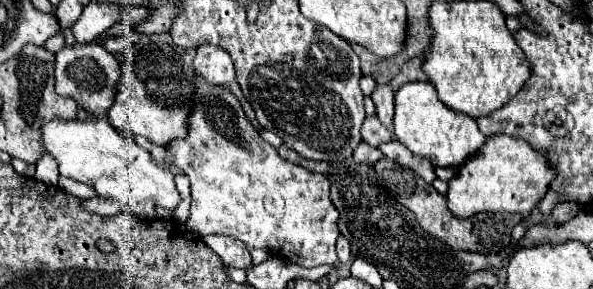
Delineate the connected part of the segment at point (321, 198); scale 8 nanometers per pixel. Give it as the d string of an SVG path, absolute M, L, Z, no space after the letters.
M197 77L195 107L191 113L191 131L185 139L175 139L167 147L173 155L173 163L189 177L191 181L191 215L187 227L205 237L211 233L231 235L241 239L247 249L267 249L281 253L283 259L297 263L301 267L319 267L335 265L335 243L339 233L339 211L331 201L331 183L325 175L307 171L299 165L293 165L279 157L277 149L259 137L251 127L243 109L233 93L225 93L223 87L215 87L205 79Z

